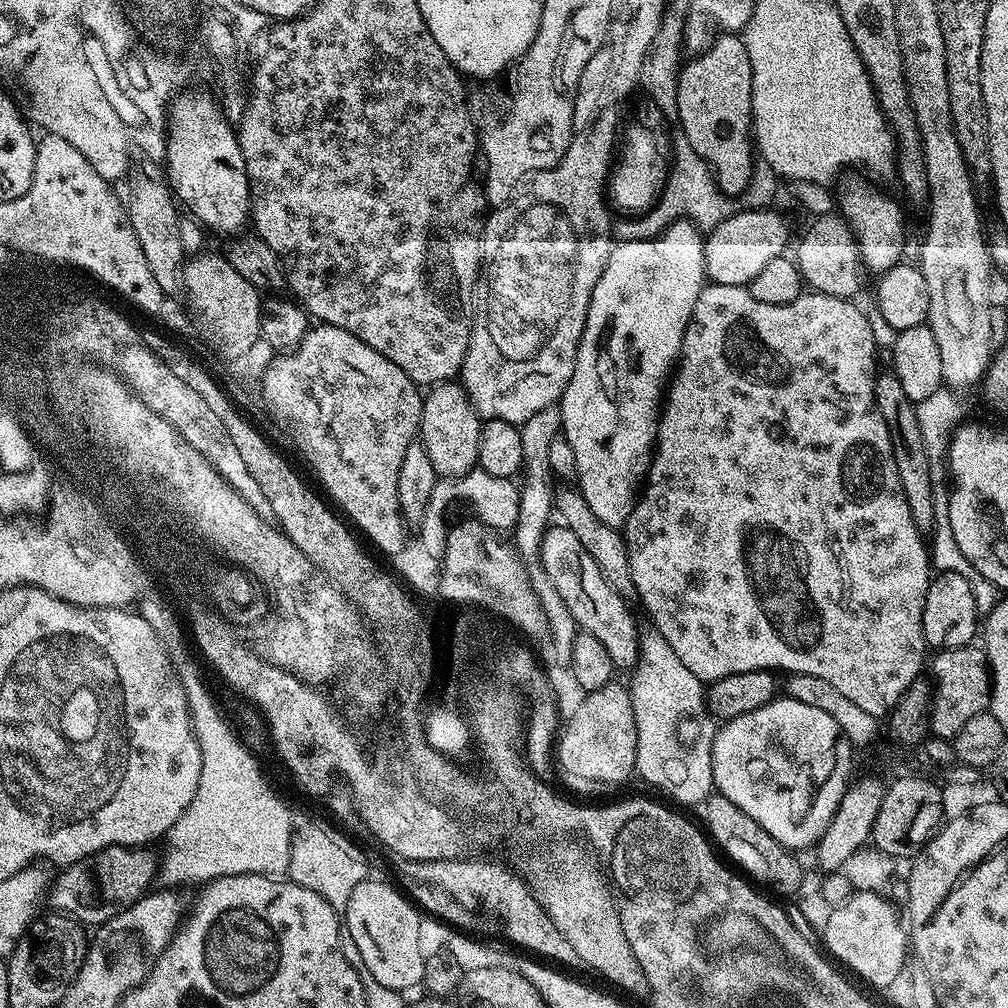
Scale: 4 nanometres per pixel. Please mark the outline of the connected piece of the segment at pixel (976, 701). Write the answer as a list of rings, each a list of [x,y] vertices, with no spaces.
[[[980,646],[945,648],[931,657],[931,679],[934,681],[934,697],[930,732],[933,737],[952,742],[966,722],[976,714],[989,711],[992,702],[992,674],[988,666],[988,654]]]

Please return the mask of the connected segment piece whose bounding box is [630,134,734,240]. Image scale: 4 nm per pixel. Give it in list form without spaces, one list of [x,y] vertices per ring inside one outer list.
[[[676,134],[671,137],[671,147],[674,149],[674,159],[671,161],[667,183],[660,195],[660,199],[651,211],[637,215],[632,224],[631,239],[651,240],[663,233],[673,220],[693,220],[695,227],[700,230],[711,230],[716,228],[733,211],[733,202],[719,185],[716,184],[716,177],[708,161],[702,159],[686,142],[683,134]]]

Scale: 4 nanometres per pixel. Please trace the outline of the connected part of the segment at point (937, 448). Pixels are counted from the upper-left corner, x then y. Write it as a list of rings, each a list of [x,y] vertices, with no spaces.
[[[942,386],[929,397],[919,400],[915,403],[916,420],[922,435],[924,448],[928,454],[930,464],[930,478],[933,482],[933,502],[935,528],[930,540],[930,562],[939,572],[948,572],[961,574],[971,584],[974,593],[976,613],[979,617],[988,616],[1002,598],[999,588],[994,586],[989,579],[982,577],[982,574],[971,566],[970,560],[966,554],[958,547],[958,542],[954,539],[954,530],[951,529],[949,516],[949,487],[945,480],[948,476],[946,457],[949,448],[949,442],[956,429],[963,419],[959,402],[954,399],[955,393],[948,387]]]

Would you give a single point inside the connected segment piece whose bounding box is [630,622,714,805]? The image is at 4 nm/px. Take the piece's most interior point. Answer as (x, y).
(665, 695)

